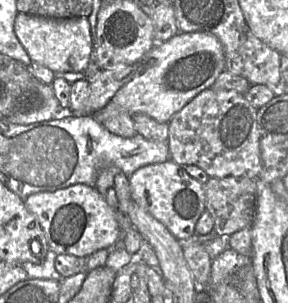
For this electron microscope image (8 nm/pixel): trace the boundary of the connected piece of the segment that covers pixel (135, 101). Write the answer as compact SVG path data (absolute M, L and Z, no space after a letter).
M204 32L178 33L167 41L157 43L136 62L135 76L117 91L110 102L124 108L132 116L144 114L159 123L168 123L174 114L179 112L193 98L202 91L211 88L218 76L225 70L224 48L217 37Z

